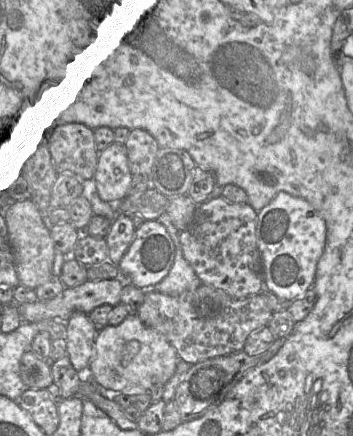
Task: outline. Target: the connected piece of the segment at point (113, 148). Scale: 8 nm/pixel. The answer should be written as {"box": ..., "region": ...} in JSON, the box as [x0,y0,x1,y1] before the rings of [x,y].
{"box":[92,143,129,203],"region":[[[109,143],[104,149],[97,150],[97,163],[92,180],[98,196],[107,202],[116,203],[126,197],[129,184],[129,168],[127,156],[122,143]]]}

